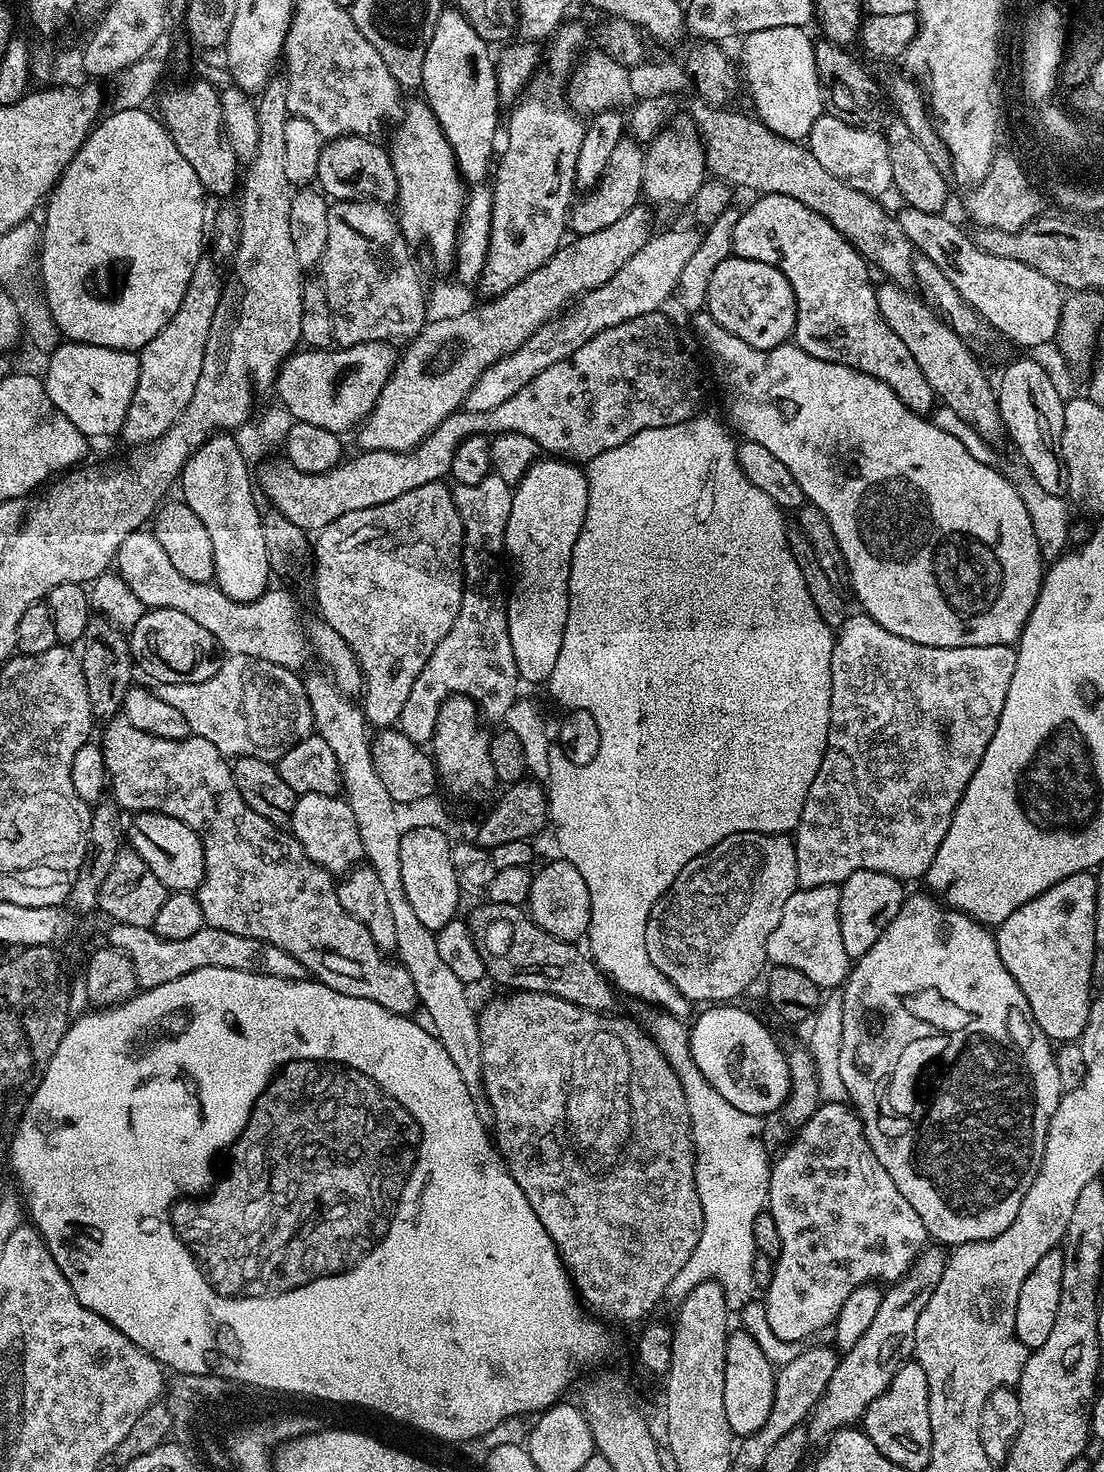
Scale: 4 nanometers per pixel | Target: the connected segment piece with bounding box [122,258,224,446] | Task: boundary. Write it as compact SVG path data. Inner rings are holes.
M202 258L196 263L194 274L190 274L190 286L186 286L186 295L182 298L182 306L178 306L178 314L174 314L174 318L170 318L170 322L166 322L166 326L162 326L162 330L158 330L152 341L138 353L138 386L122 429L122 436L136 444L132 446L147 446L166 434L179 420L182 410L186 410L190 398L194 398L198 374L202 374L206 338L210 338L210 322L214 322L218 302L224 293L222 276L220 280L216 273L217 261L212 260Z

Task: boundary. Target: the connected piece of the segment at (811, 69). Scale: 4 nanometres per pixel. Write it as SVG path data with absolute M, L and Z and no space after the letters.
M774 26L774 30L758 30L754 34L750 34L749 36L743 37L743 40L742 40L741 44L744 44L744 45L742 45L741 48L740 48L740 60L741 60L742 63L744 63L744 72L743 72L743 68L742 68L742 76L743 76L743 79L744 79L744 76L745 76L746 79L748 79L748 92L749 92L750 95L752 95L753 106L756 107L755 115L772 132L777 132L782 138L786 138L787 140L794 140L794 141L797 141L797 142L807 141L808 135L810 134L810 130L814 126L814 122L817 120L817 118L819 116L825 115L825 112L826 112L826 93L825 93L825 91L824 91L824 89L821 85L820 76L816 72L816 50L815 50L815 47L814 47L814 40L813 40L813 37L811 37L811 38L808 37L806 33L807 33L807 31L805 31L804 28L795 28L794 26Z

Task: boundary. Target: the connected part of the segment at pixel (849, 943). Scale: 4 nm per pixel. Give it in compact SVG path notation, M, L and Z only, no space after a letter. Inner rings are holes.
M858 870L850 874L843 884L839 885L840 901L838 902L838 918L842 930L842 946L846 950L849 961L855 962L882 938L886 926L898 914L906 899L905 885L889 872L878 870Z

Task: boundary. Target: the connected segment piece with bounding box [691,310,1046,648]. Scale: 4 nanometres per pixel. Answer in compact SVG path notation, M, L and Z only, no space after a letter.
M701 310L691 317L696 327L695 339L704 343L708 356L712 359L712 372L720 383L720 392L724 395L724 412L728 415L727 423L733 433L745 440L758 442L758 446L766 446L782 466L794 474L794 482L798 482L801 497L807 503L818 506L830 522L830 530L834 530L834 538L842 550L844 565L848 568L850 592L856 595L861 604L863 615L874 618L882 630L890 630L890 634L898 634L898 638L906 638L910 642L918 642L922 646L938 646L939 648L961 648L962 646L1002 646L1015 645L1020 639L1022 630L1034 610L1034 602L1040 593L1040 585L1044 582L1046 564L1042 561L1038 540L1034 536L1030 515L1019 496L1019 491L1011 479L1007 480L1000 468L978 462L958 442L953 435L940 430L927 415L911 412L894 390L886 386L886 382L878 382L870 374L862 374L850 366L842 366L834 362L822 362L810 354L806 354L795 343L780 344L770 350L758 350L742 338L730 334L712 315Z

